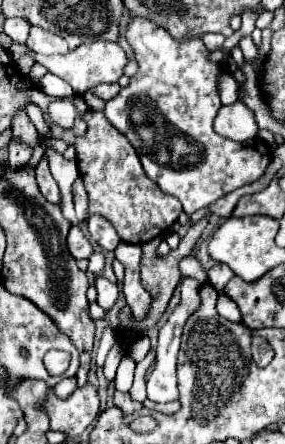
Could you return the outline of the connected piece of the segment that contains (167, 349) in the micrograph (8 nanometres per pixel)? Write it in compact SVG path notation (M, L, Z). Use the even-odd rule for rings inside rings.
M184 278L180 284L182 290L182 298L180 304L172 310L168 322L160 328L160 340L158 340L158 348L156 348L156 366L154 372L148 378L148 398L152 402L172 402L178 400L178 388L176 388L176 356L178 356L178 348L180 348L180 336L182 336L182 328L186 324L186 320L198 310L200 306L200 282L194 278Z

